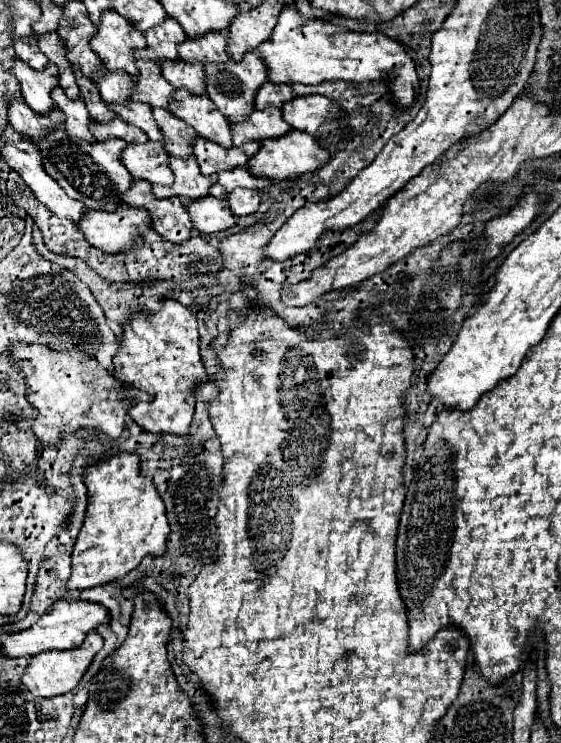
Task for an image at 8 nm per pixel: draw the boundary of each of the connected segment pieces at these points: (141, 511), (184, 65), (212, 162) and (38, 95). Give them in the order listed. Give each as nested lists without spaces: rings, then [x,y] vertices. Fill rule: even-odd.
[[[117,454],[109,460],[91,464],[83,472],[87,486],[87,512],[83,528],[73,548],[73,572],[67,588],[93,588],[129,574],[147,554],[161,556],[167,548],[169,522],[165,504],[151,478],[141,476],[137,454]]]
[[[163,60],[161,64],[161,72],[165,76],[165,80],[173,86],[173,88],[181,88],[187,86],[191,92],[195,94],[205,94],[205,72],[203,72],[203,64],[199,62],[185,62],[185,60]]]
[[[197,136],[193,140],[193,156],[197,158],[203,176],[211,176],[235,166],[247,166],[247,162],[257,154],[257,150],[259,144],[253,140],[243,142],[239,148],[223,148],[211,140],[205,140],[203,136]]]
[[[15,58],[11,72],[19,80],[19,86],[21,86],[21,92],[23,92],[23,100],[35,112],[47,114],[53,108],[51,86],[57,86],[57,78],[59,78],[57,66],[53,62],[49,62],[47,68],[33,70],[27,62]]]

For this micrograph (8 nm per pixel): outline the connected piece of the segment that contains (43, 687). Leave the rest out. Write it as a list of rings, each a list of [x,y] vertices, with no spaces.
[[[91,632],[83,644],[79,648],[71,648],[71,650],[47,650],[47,652],[39,652],[35,656],[31,656],[29,666],[23,674],[23,684],[27,686],[27,690],[33,696],[39,698],[49,698],[49,696],[57,696],[57,694],[65,694],[71,692],[79,680],[83,678],[83,674],[87,672],[93,656],[103,648],[103,638],[97,632]]]

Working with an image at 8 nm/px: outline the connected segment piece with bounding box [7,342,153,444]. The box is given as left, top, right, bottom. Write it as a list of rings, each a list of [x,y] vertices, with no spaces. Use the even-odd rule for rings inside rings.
[[[15,342],[13,346],[9,346],[7,350],[11,362],[19,368],[21,376],[25,378],[27,384],[27,400],[31,402],[33,408],[37,408],[39,416],[33,422],[33,432],[35,436],[45,442],[45,444],[55,444],[63,434],[75,432],[79,428],[95,428],[95,430],[103,430],[109,438],[119,438],[119,434],[125,428],[125,416],[129,412],[129,406],[133,404],[135,396],[137,400],[151,400],[151,394],[139,392],[139,390],[131,390],[131,388],[121,388],[121,386],[113,386],[119,384],[119,380],[105,368],[101,368],[97,364],[97,360],[93,356],[89,356],[87,352],[55,352],[45,344],[23,344],[23,342]]]

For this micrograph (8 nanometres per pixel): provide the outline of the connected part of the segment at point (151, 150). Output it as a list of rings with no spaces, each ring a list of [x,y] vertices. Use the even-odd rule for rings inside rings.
[[[161,142],[127,144],[121,154],[123,166],[133,178],[149,180],[151,184],[171,184],[171,168],[167,168],[167,152]]]

